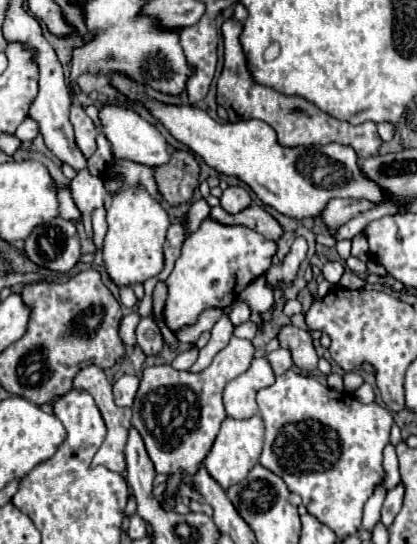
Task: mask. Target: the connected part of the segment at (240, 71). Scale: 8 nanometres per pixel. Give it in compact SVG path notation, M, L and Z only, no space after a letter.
M234 18L224 21L221 32L224 41L224 67L221 78L217 82L217 102L229 112L229 120L251 120L259 118L267 122L275 132L277 140L283 146L311 146L311 144L349 144L355 148L357 156L361 160L375 156L381 146L381 138L377 134L377 124L375 122L363 122L359 126L353 126L349 122L341 122L325 112L321 112L317 106L303 98L293 98L285 96L273 88L261 86L253 80L251 70L247 68L247 58L243 52L243 46L239 41L243 29L243 23Z

